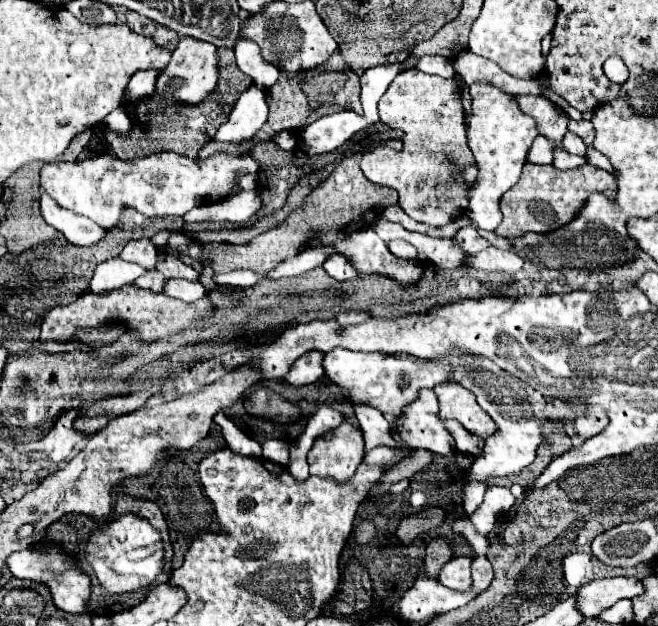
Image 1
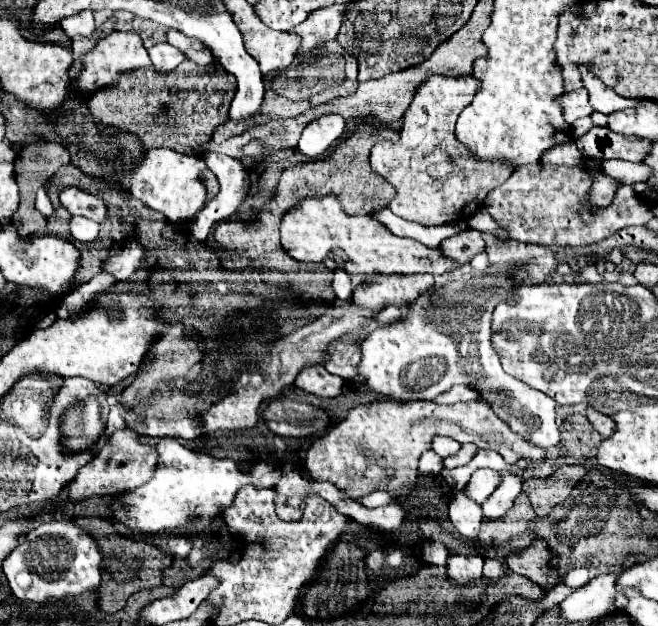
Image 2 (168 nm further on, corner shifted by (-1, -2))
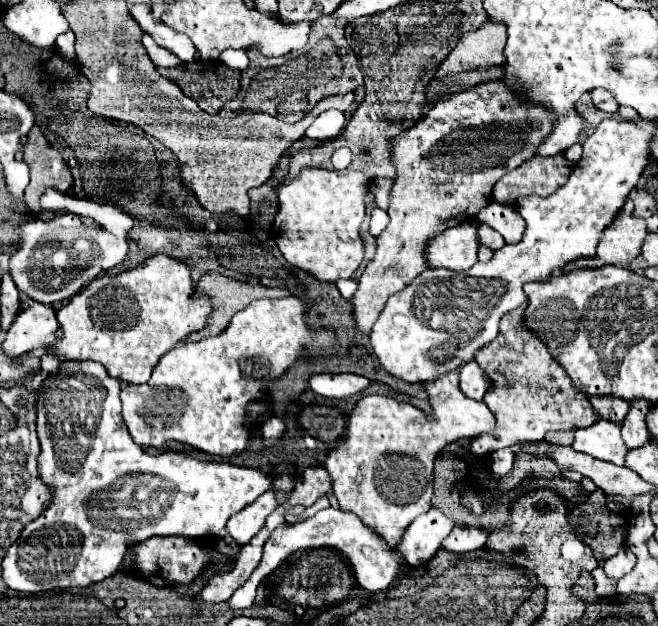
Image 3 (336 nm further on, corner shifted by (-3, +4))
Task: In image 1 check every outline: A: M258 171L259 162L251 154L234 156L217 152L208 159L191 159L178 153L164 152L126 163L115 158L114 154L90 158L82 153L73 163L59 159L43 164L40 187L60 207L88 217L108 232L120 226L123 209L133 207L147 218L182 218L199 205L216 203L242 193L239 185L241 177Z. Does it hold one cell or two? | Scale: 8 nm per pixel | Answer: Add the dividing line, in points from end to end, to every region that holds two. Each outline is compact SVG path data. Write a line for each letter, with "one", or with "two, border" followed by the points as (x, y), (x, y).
A: one

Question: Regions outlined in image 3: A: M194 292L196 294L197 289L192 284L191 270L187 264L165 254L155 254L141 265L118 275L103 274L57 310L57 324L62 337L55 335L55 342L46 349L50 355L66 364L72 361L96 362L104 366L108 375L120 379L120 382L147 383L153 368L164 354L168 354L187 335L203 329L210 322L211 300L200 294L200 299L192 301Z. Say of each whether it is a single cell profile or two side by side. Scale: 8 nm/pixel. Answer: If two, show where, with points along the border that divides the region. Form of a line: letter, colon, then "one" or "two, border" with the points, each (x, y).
A: one

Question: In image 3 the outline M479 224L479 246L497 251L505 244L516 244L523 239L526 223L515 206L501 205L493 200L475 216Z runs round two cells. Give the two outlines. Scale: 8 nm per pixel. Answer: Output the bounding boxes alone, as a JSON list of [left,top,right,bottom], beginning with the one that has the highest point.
[[475,200,526,244],[477,224,505,251]]

